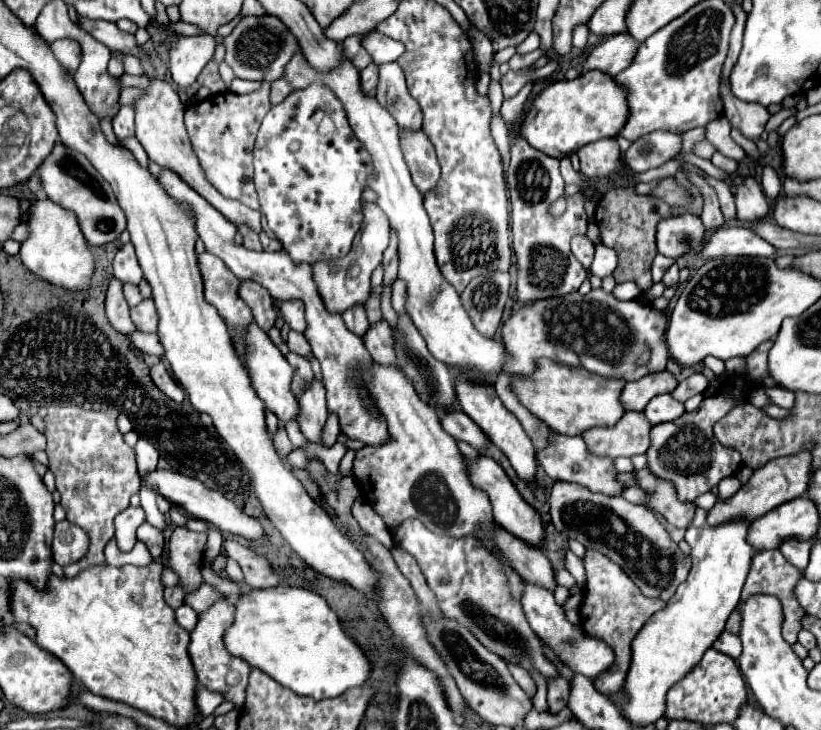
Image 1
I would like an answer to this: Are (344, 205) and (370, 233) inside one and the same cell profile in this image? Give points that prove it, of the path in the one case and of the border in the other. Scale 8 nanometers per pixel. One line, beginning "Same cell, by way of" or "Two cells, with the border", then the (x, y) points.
Two cells, with the border (312, 265), (317, 262), (344, 258), (349, 254), (352, 250), (354, 239), (358, 236), (358, 231), (361, 229), (364, 201)

